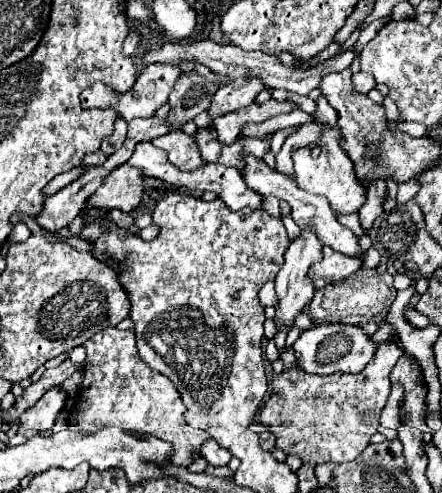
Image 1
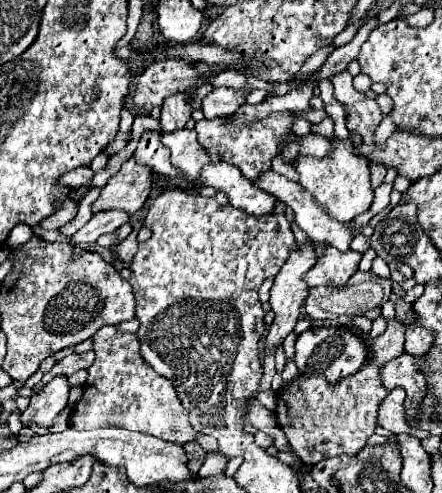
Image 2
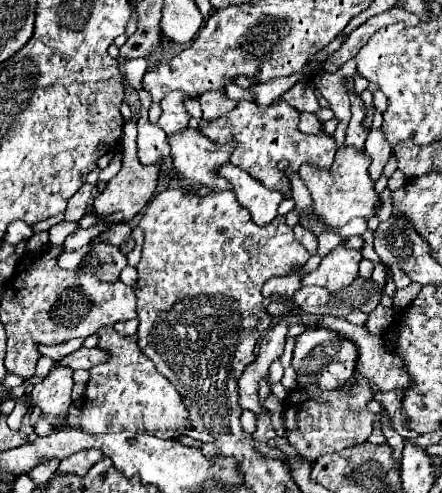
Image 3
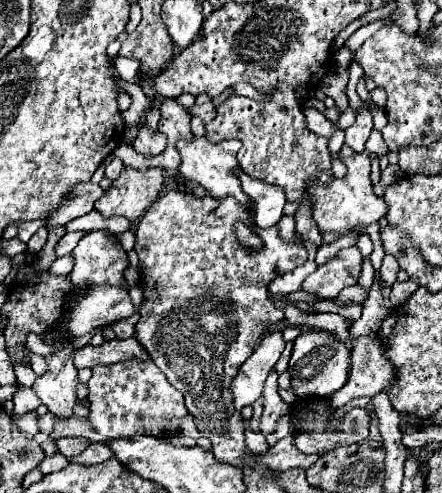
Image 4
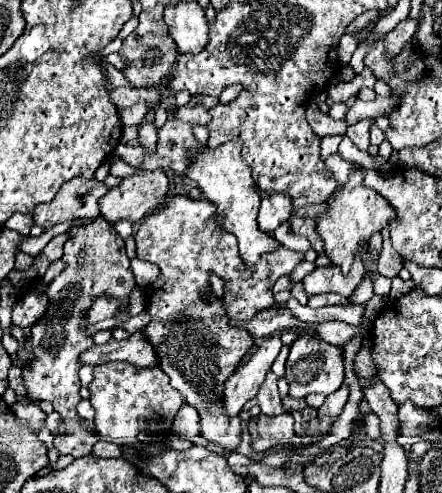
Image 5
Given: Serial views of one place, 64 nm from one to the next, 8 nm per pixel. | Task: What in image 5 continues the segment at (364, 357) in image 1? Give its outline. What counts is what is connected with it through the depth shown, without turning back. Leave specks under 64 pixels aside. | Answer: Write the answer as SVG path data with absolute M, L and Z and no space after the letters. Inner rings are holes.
M302 334L298 340L294 340L290 348L290 356L286 362L286 380L290 386L292 398L306 398L308 394L332 394L336 392L344 382L344 350L340 346L332 346L324 342L318 336Z

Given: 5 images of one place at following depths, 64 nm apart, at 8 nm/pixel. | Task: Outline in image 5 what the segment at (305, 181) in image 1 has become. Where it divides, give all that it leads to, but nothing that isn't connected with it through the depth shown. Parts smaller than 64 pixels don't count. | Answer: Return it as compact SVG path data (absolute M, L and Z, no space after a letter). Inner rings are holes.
M356 164L356 168L350 172L348 182L344 186L340 186L340 190L336 190L326 200L326 204L328 204L328 210L318 214L316 230L320 232L322 240L326 242L326 254L332 258L334 264L338 264L342 268L344 274L348 274L356 252L360 252L360 256L364 256L360 242L370 240L372 232L376 232L384 224L388 224L394 218L394 210L384 200L384 196L380 196L376 190L364 186L364 166L360 166L360 164Z

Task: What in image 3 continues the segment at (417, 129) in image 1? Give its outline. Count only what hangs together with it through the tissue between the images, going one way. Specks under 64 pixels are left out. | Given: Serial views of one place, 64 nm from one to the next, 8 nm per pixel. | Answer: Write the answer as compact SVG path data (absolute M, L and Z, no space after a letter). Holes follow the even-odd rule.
M382 128L372 130L368 134L364 152L372 158L372 164L370 164L370 178L372 178L372 182L376 182L382 176L382 170L384 170L388 158L390 158L390 150L392 150L392 146L388 144Z

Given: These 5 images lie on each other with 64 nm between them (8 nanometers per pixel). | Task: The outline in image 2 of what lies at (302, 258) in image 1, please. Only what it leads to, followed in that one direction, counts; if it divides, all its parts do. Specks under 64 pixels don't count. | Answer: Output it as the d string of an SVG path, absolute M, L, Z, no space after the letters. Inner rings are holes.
M306 242L306 244L298 244L296 250L290 252L286 264L280 268L280 272L276 274L274 278L274 286L272 286L272 296L270 296L270 306L276 314L270 330L268 330L268 336L266 336L266 346L270 348L276 348L296 326L298 318L300 318L300 310L302 310L302 304L308 296L308 290L310 286L304 282L304 272L308 272L308 268L312 268L312 264L316 264L316 252L314 252L314 244L312 242Z

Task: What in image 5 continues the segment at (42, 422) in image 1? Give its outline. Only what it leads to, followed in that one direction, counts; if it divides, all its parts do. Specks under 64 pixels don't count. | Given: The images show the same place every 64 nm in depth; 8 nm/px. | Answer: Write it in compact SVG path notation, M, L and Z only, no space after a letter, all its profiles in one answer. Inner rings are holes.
M96 218L88 226L78 226L70 230L70 240L64 244L64 256L62 260L68 264L68 268L56 276L48 286L48 298L50 308L46 318L42 318L38 324L32 326L32 336L26 340L26 348L34 352L34 360L30 360L30 368L22 372L24 386L28 394L36 400L46 400L54 406L56 412L60 412L68 434L56 436L54 446L61 455L70 455L74 458L86 456L90 448L98 442L92 430L86 430L76 414L76 404L80 402L80 352L88 350L92 346L92 338L86 336L86 328L82 324L86 322L84 312L90 308L90 304L102 296L114 296L122 302L120 312L116 314L118 320L126 322L130 318L128 308L128 296L132 288L136 286L134 274L130 270L130 258L124 250L124 240L114 232L112 224L108 224L104 218Z

